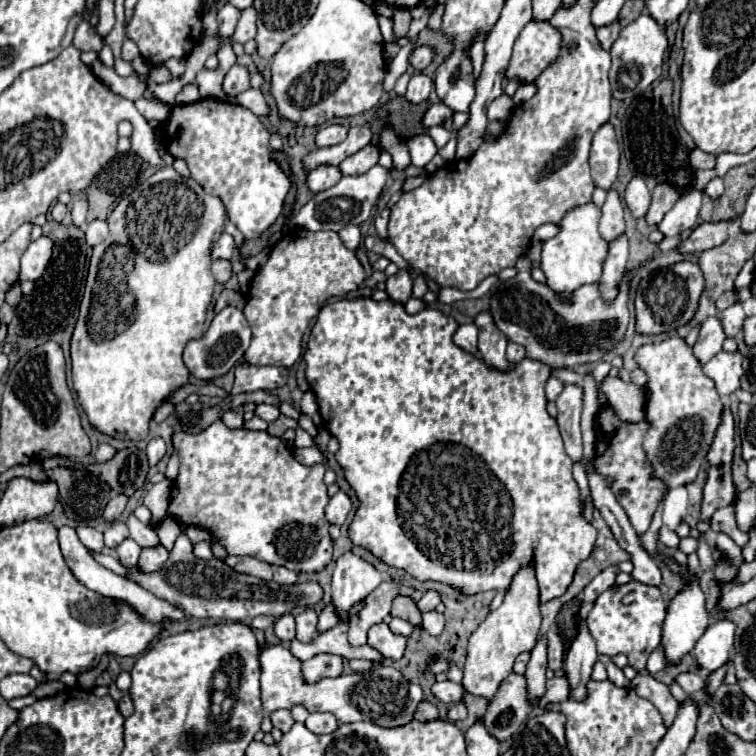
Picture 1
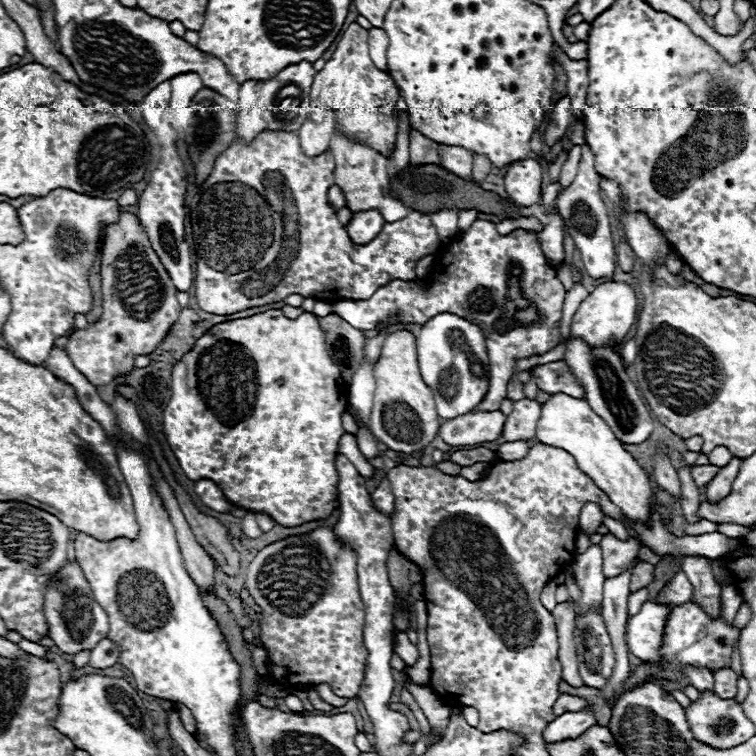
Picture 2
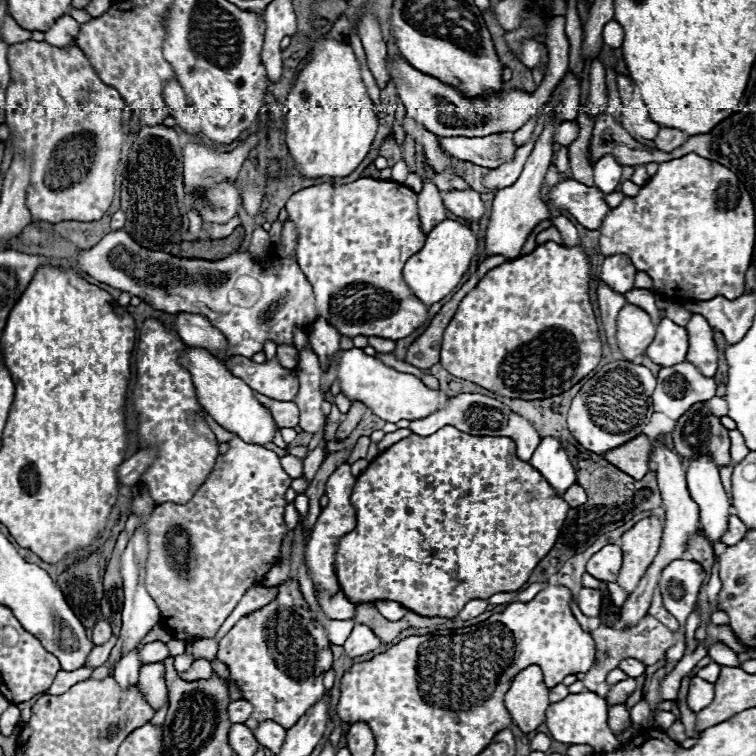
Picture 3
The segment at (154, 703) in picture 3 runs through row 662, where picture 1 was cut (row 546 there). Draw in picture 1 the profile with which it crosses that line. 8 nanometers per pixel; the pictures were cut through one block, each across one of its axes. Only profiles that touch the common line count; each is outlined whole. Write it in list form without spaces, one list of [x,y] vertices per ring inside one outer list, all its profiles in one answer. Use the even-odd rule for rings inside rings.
[[[158,544],[156,548],[142,548],[138,568],[144,572],[154,572],[162,568],[166,560],[168,560],[168,550],[162,544]]]

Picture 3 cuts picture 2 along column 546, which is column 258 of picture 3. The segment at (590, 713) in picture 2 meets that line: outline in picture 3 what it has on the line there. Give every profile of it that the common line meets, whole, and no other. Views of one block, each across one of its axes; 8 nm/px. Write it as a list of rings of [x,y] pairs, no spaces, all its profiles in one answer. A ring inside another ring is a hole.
[[[272,720],[262,722],[262,724],[260,724],[256,730],[252,730],[252,732],[254,732],[256,740],[258,740],[264,748],[268,748],[268,750],[272,750],[272,752],[278,752],[280,746],[282,746],[282,742],[284,742],[284,738],[286,738],[286,730],[284,730],[280,724],[272,722]]]

